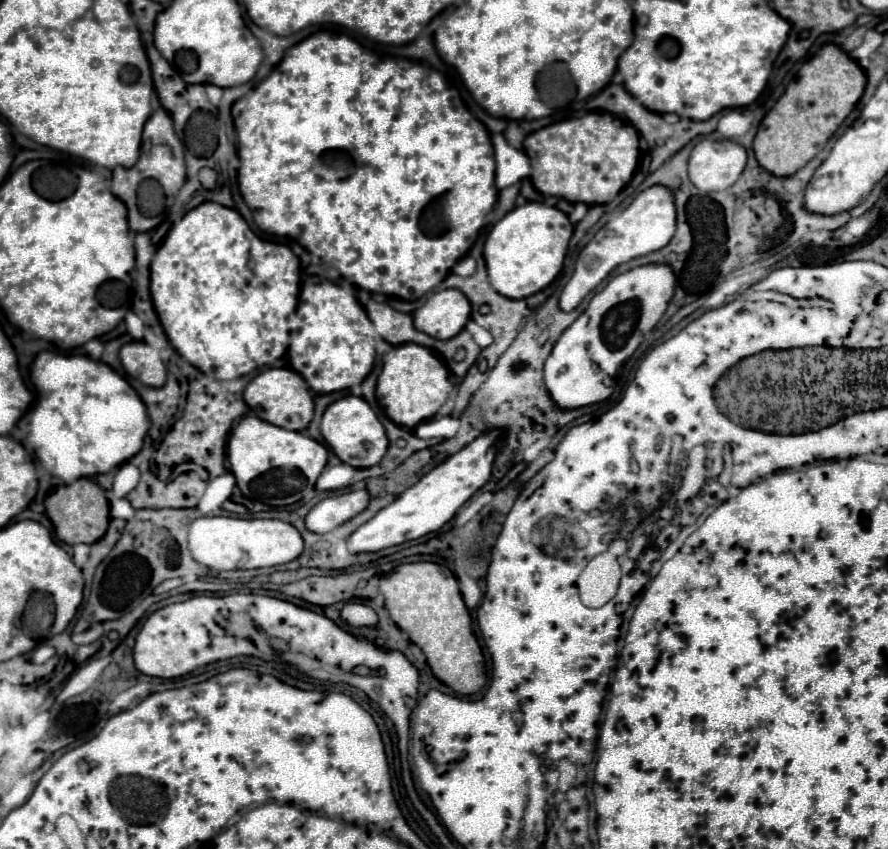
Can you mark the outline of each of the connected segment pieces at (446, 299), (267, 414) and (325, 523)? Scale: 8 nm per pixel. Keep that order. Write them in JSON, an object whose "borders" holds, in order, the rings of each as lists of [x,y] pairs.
{"borders":[[[[459,289],[435,291],[427,303],[413,313],[415,329],[435,337],[451,339],[469,321],[471,305]]],[[[265,369],[245,387],[245,403],[251,411],[277,427],[291,431],[305,431],[313,419],[313,397],[305,381],[293,369]]],[[[365,489],[349,491],[343,495],[327,497],[319,501],[305,517],[305,525],[313,533],[329,533],[343,525],[357,513],[361,513],[369,503],[369,493]]]]}

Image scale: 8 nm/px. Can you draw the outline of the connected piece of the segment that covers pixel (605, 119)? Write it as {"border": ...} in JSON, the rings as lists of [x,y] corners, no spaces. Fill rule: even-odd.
{"border":[[[601,111],[553,122],[527,135],[524,142],[519,151],[525,151],[531,161],[531,181],[535,189],[571,203],[609,203],[631,181],[639,161],[637,131],[619,117]]]}

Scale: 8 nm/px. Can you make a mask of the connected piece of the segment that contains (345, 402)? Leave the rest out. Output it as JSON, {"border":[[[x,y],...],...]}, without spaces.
{"border":[[[347,395],[347,397],[331,403],[325,409],[323,421],[321,421],[321,433],[323,433],[325,443],[333,449],[333,453],[343,463],[347,463],[351,467],[379,465],[379,461],[383,459],[383,455],[387,451],[387,445],[389,445],[385,429],[379,423],[373,409],[369,407],[369,403],[361,397],[355,397],[355,395]]]}

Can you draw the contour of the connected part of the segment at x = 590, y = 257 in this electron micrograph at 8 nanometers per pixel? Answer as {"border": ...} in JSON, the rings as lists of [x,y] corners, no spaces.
{"border":[[[655,185],[645,189],[635,197],[635,201],[613,221],[609,221],[605,227],[597,231],[597,235],[589,241],[589,245],[579,253],[575,273],[571,281],[563,287],[559,307],[563,311],[573,311],[615,267],[621,263],[627,263],[635,257],[653,253],[663,249],[673,233],[675,233],[675,205],[673,205],[673,195],[667,187]]]}

